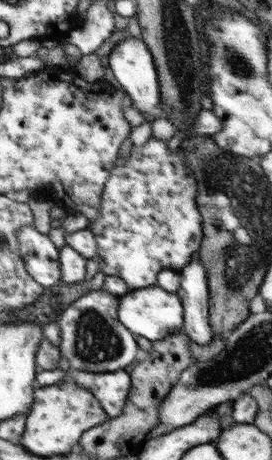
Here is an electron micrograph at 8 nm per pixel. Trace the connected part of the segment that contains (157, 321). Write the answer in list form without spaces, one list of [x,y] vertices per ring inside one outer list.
[[[159,285],[149,286],[127,292],[119,304],[119,321],[135,335],[141,335],[149,341],[161,341],[173,332],[183,328],[185,307],[182,299],[175,292],[168,292]]]

